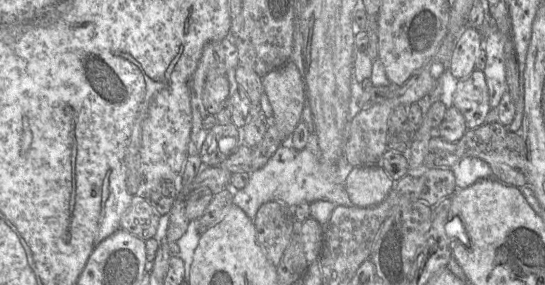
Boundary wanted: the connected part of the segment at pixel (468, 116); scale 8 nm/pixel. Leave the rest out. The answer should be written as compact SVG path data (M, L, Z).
M475 69L466 79L458 80L453 105L463 114L468 129L485 123L491 107L483 71Z

